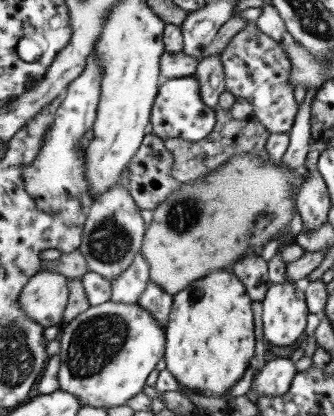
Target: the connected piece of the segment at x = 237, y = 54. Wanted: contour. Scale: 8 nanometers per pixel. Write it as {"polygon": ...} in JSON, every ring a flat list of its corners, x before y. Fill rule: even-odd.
{"polygon":[[248,21,245,28,232,36,219,56,225,89,234,97,243,97,251,103,253,116,268,134,289,132,298,108,289,82,290,63,285,50,273,38,263,34,253,21]]}

